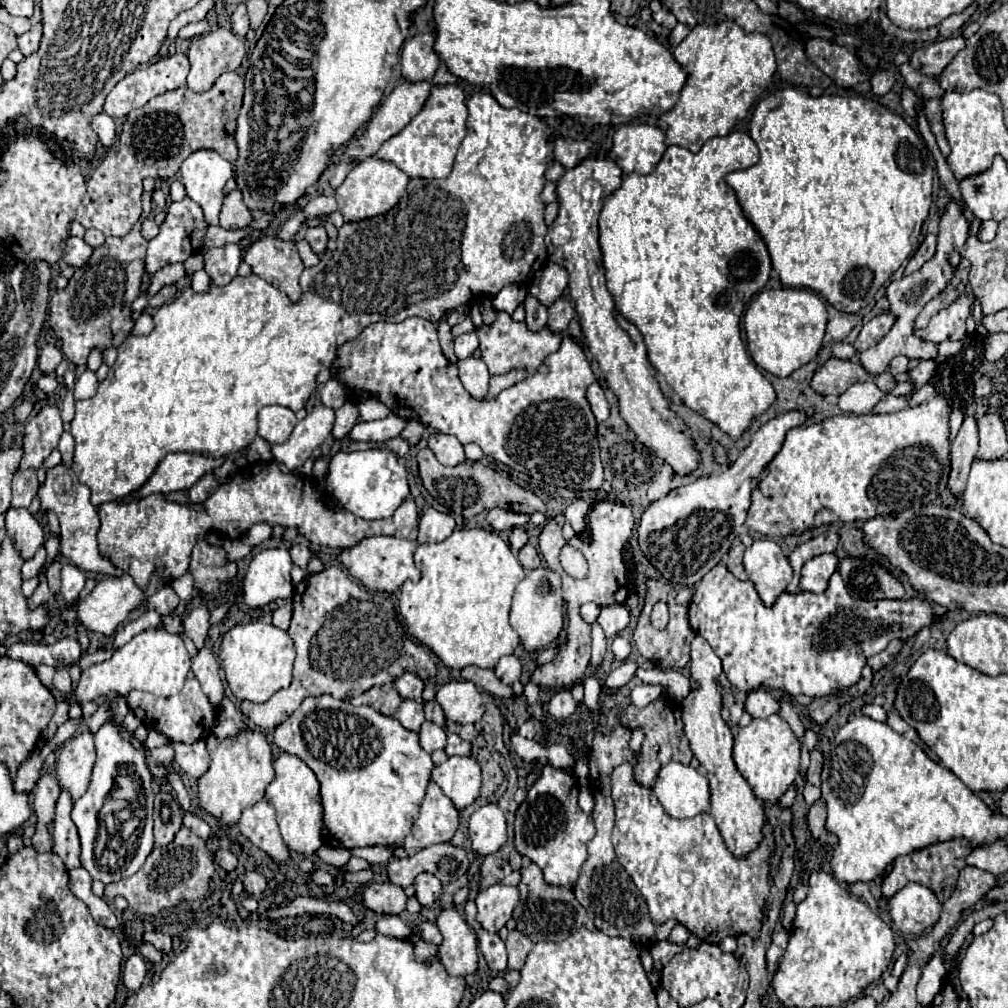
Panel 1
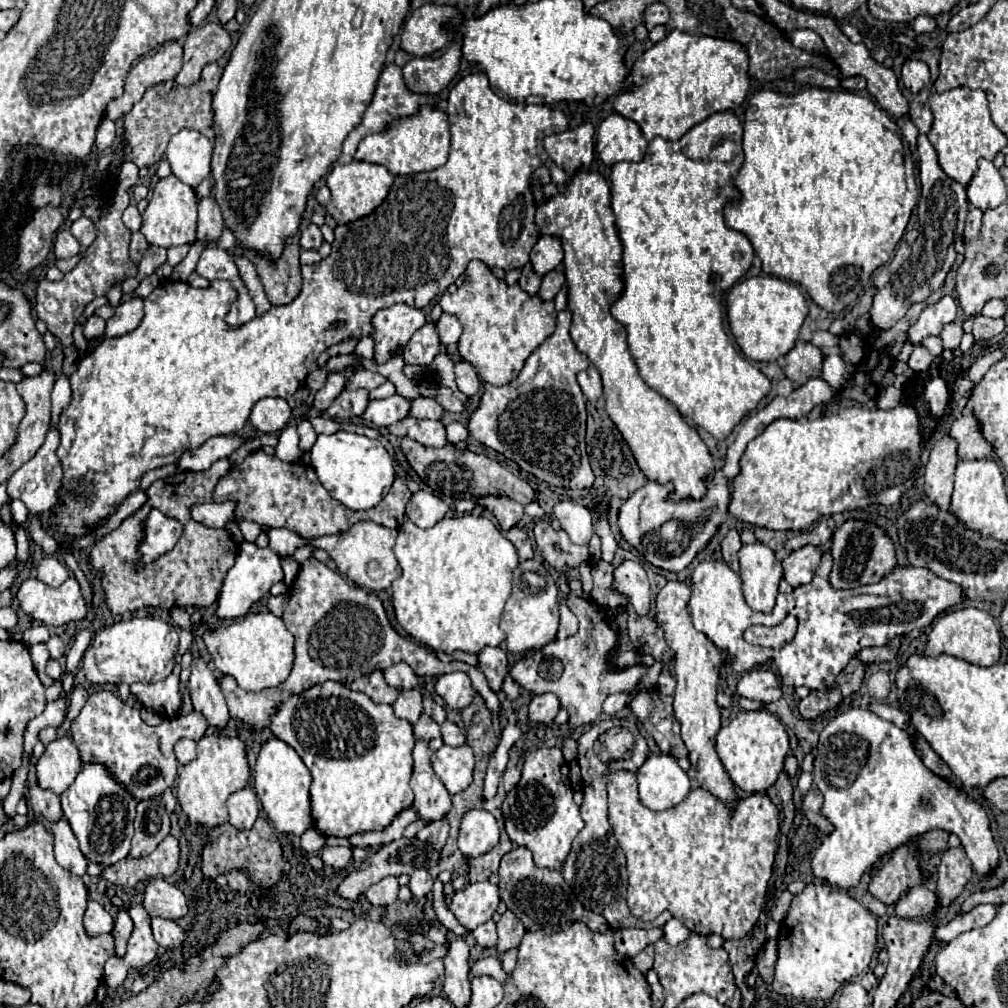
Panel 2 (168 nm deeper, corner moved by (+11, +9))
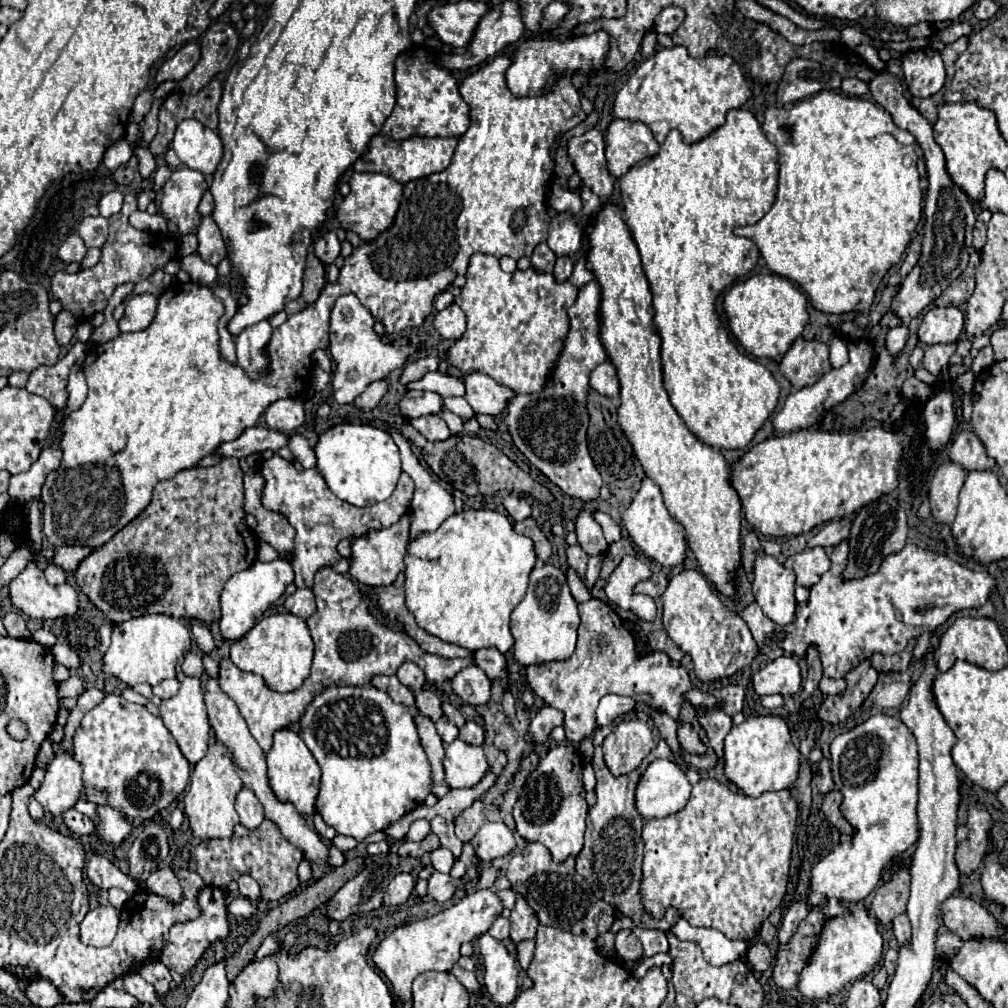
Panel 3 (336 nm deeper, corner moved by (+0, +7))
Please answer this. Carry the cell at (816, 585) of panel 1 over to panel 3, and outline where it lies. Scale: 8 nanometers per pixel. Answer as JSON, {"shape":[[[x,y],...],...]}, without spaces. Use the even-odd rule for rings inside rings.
{"shape":[[[807,548],[799,554],[793,554],[785,560],[787,568],[793,568],[797,574],[797,584],[811,588],[819,578],[829,570],[831,562],[823,548]]]}

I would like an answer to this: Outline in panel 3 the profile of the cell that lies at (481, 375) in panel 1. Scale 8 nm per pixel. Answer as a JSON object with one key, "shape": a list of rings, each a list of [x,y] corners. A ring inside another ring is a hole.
{"shape":[[[473,372],[463,376],[465,378],[465,400],[471,404],[471,408],[477,414],[489,414],[499,416],[505,412],[509,400],[515,396],[515,392],[503,384],[497,384],[491,376]]]}

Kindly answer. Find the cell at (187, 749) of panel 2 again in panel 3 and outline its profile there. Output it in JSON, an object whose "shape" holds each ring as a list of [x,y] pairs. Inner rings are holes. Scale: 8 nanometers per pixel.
{"shape":[[[185,678],[181,682],[179,692],[169,698],[169,700],[161,700],[161,720],[165,722],[165,726],[169,728],[169,732],[173,734],[173,738],[177,740],[183,756],[195,764],[199,762],[209,746],[209,718],[207,718],[207,710],[205,710],[205,702],[203,702],[203,692],[201,692],[201,682],[197,678]]]}

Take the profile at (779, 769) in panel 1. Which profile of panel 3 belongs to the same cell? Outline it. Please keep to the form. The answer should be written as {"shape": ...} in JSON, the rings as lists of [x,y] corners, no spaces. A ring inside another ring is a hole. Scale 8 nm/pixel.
{"shape":[[[753,716],[743,724],[731,728],[725,738],[723,770],[727,780],[731,780],[745,796],[761,796],[763,792],[789,788],[799,770],[799,750],[791,742],[789,728],[779,716]]]}

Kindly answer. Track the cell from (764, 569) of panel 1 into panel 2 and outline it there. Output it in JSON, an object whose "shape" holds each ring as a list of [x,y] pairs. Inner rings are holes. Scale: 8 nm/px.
{"shape":[[[762,542],[744,544],[738,552],[738,558],[746,602],[752,610],[770,612],[782,580],[782,562]]]}

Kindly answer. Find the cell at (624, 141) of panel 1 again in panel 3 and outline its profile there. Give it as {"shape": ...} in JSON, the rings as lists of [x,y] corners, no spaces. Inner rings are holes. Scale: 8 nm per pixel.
{"shape":[[[613,120],[607,128],[607,170],[613,178],[621,178],[631,166],[643,158],[655,156],[659,144],[653,138],[653,132],[643,122]]]}

